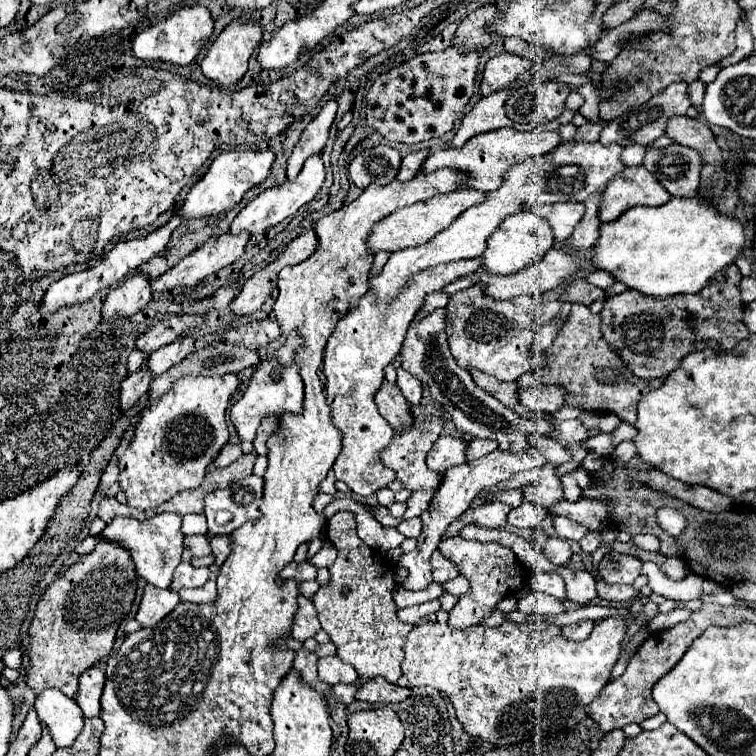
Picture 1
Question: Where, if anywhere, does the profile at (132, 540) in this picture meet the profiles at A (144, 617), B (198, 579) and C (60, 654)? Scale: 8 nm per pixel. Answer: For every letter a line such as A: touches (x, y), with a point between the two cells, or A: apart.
A: touches (157, 587)
B: touches (173, 573)
C: touches (125, 550)

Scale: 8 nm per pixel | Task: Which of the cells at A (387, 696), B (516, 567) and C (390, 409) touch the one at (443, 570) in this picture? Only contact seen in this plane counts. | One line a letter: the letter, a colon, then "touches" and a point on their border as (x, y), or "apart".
A: apart
B: touches (450, 559)
C: apart

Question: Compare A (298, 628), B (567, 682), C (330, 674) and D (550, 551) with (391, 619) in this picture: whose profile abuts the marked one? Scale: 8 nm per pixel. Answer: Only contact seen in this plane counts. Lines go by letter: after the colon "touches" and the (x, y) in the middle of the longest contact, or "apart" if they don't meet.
A: touches (317, 614)
B: touches (403, 651)
C: touches (349, 664)
D: apart

